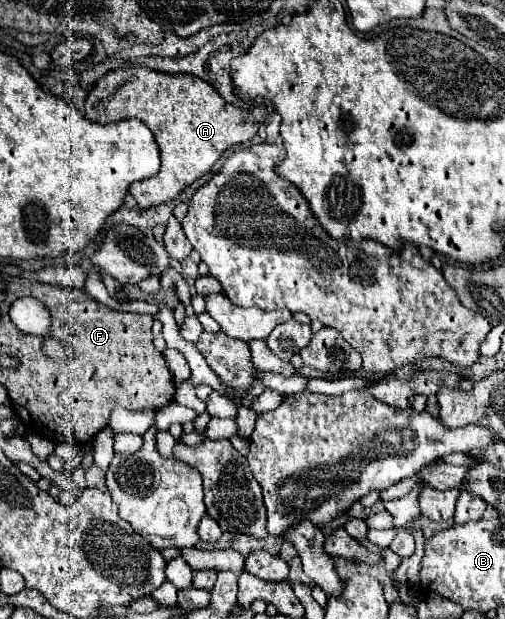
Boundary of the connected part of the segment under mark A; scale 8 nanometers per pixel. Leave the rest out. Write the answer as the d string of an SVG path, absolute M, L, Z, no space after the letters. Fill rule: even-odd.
M130 66L108 72L96 82L86 98L86 118L98 124L138 118L152 130L160 146L160 172L130 186L130 194L138 206L150 208L174 200L194 180L208 174L226 148L252 140L260 124L268 118L268 112L264 106L250 112L236 108L208 86L208 82L190 74L156 74L156 70Z

